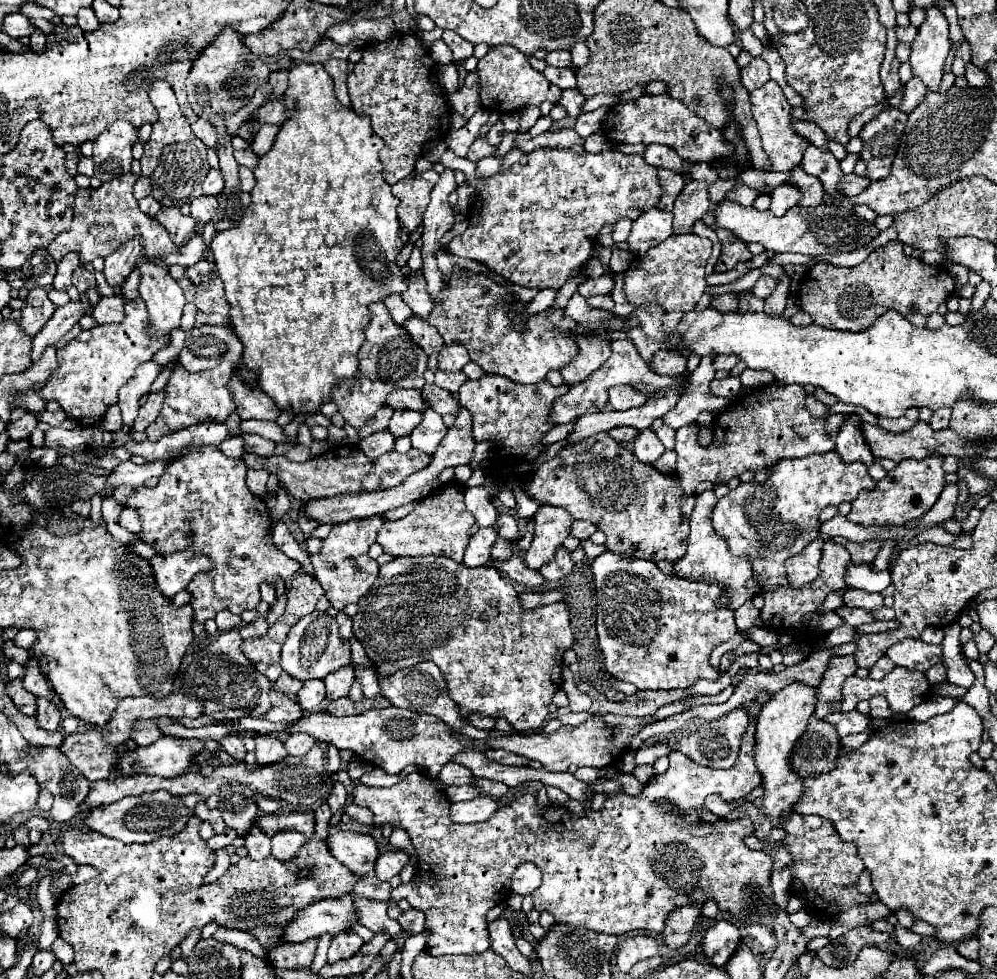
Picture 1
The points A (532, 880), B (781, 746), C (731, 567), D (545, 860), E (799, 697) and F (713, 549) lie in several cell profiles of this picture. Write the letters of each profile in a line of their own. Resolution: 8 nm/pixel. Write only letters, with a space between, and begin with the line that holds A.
A
B E
C F
D

